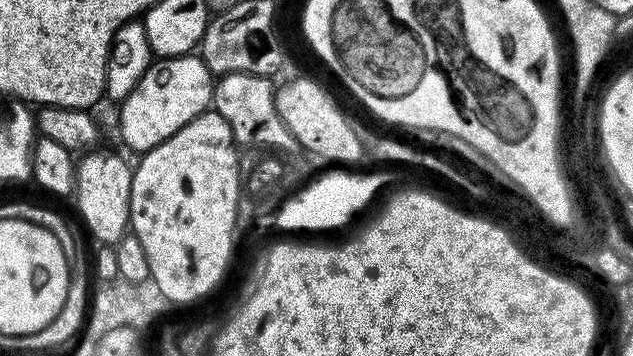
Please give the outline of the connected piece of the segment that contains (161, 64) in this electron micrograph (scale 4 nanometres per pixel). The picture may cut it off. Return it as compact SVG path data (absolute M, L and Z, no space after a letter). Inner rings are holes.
M199 53L156 58L130 92L128 97L132 102L119 103L118 134L128 134L124 146L132 142L129 151L145 152L174 136L180 128L213 105L213 85L214 75L208 70Z

